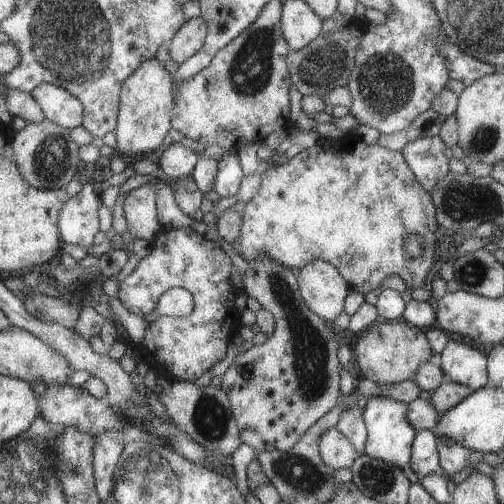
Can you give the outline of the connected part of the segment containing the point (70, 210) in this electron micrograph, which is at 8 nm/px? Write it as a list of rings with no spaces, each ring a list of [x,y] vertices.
[[[86,181],[73,198],[63,206],[58,218],[62,242],[88,247],[97,234],[99,198],[93,192],[93,182]]]

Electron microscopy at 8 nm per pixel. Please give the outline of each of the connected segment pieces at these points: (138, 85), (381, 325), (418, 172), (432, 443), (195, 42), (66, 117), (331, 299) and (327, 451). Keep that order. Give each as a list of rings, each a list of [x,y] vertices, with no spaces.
[[[155,58],[146,60],[123,82],[120,88],[119,116],[116,117],[116,155],[127,155],[131,161],[147,156],[153,148],[159,148],[163,136],[169,130],[171,106],[171,76],[163,64]]]
[[[403,319],[377,320],[361,331],[351,351],[358,366],[360,378],[377,384],[390,384],[412,379],[416,370],[431,358],[429,344],[415,326],[407,326]]]
[[[435,135],[416,138],[400,150],[408,167],[429,194],[433,185],[449,170],[448,160],[443,154],[445,147],[443,140]]]
[[[430,430],[416,431],[412,440],[408,472],[413,480],[421,480],[426,474],[439,468],[436,436]]]
[[[200,16],[185,21],[173,40],[167,43],[170,59],[180,65],[193,56],[204,43],[206,32],[205,21]]]
[[[44,83],[37,85],[36,88],[29,93],[42,110],[45,120],[56,122],[59,126],[65,127],[67,130],[82,124],[82,102],[75,95],[72,95],[64,88]]]
[[[313,259],[299,269],[296,279],[301,298],[317,316],[331,322],[343,310],[348,283],[332,263]]]
[[[335,426],[324,430],[318,440],[321,460],[332,468],[350,468],[357,458],[357,450],[341,431]]]

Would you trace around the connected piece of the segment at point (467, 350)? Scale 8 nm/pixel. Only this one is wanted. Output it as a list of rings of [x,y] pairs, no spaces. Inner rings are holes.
[[[448,337],[436,363],[448,382],[468,386],[473,391],[487,384],[485,356],[477,348],[465,346],[452,337]]]

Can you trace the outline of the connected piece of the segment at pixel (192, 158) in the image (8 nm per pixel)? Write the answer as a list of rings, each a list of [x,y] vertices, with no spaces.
[[[174,144],[165,146],[159,151],[158,166],[169,177],[169,180],[174,181],[189,176],[197,159],[195,152],[181,144]]]

